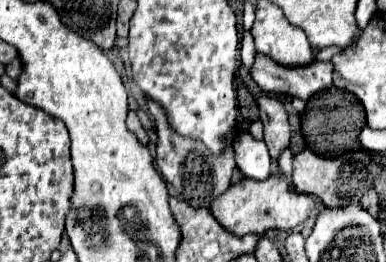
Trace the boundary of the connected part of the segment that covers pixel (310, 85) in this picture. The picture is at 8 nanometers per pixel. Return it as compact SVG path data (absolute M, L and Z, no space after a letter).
M255 52L255 62L251 66L251 78L263 92L299 96L309 100L317 90L333 84L333 64L313 60L309 66L283 66L273 58Z

